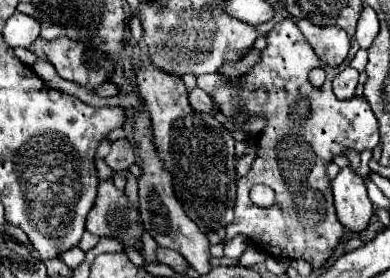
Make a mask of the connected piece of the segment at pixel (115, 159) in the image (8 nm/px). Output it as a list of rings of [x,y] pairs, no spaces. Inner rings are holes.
[[[117,139],[117,141],[113,143],[111,153],[105,157],[105,161],[107,161],[107,165],[109,165],[111,169],[115,169],[115,171],[127,171],[127,169],[137,161],[131,141],[127,141],[127,139]]]

